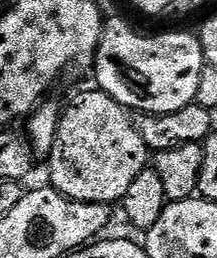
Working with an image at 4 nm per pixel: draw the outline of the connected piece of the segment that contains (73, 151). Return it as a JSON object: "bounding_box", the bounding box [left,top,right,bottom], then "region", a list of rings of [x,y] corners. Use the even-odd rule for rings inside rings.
{"bounding_box":[47,91,151,204],"region":[[[85,91],[62,110],[55,145],[47,157],[48,182],[69,199],[84,203],[120,204],[127,189],[150,166],[151,152],[139,137],[133,115],[106,91]]]}

